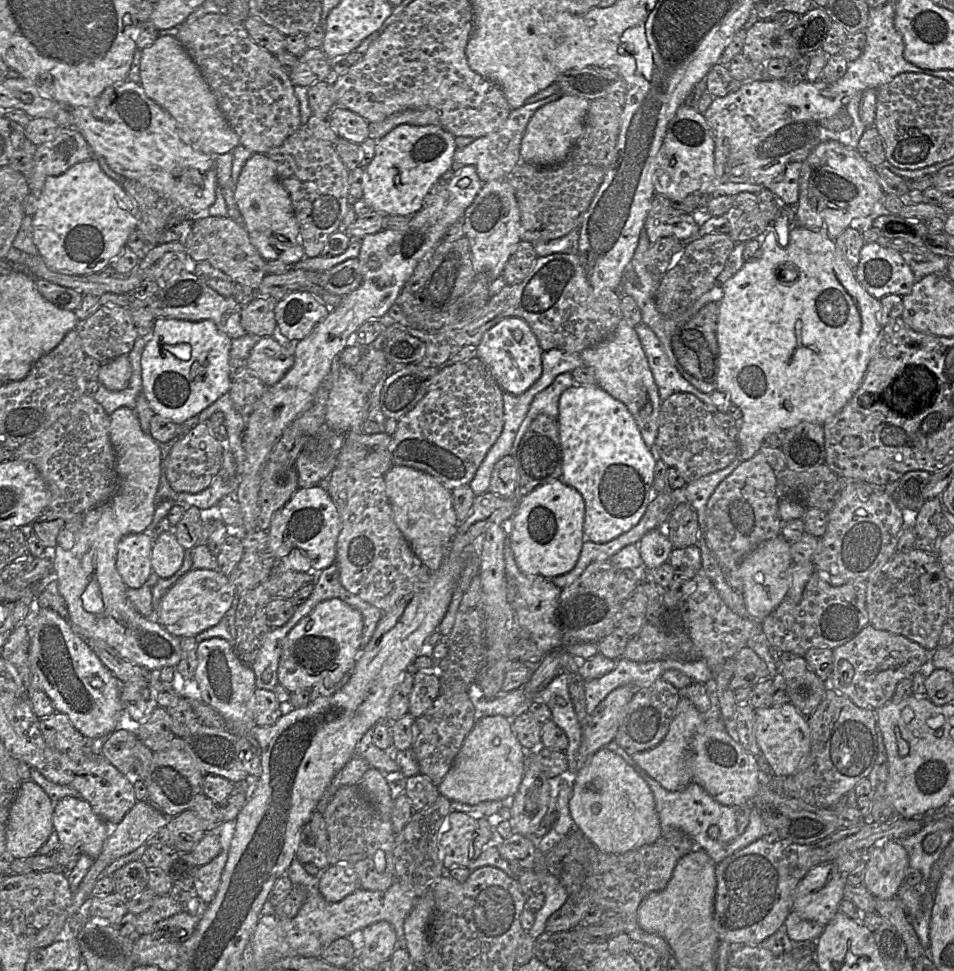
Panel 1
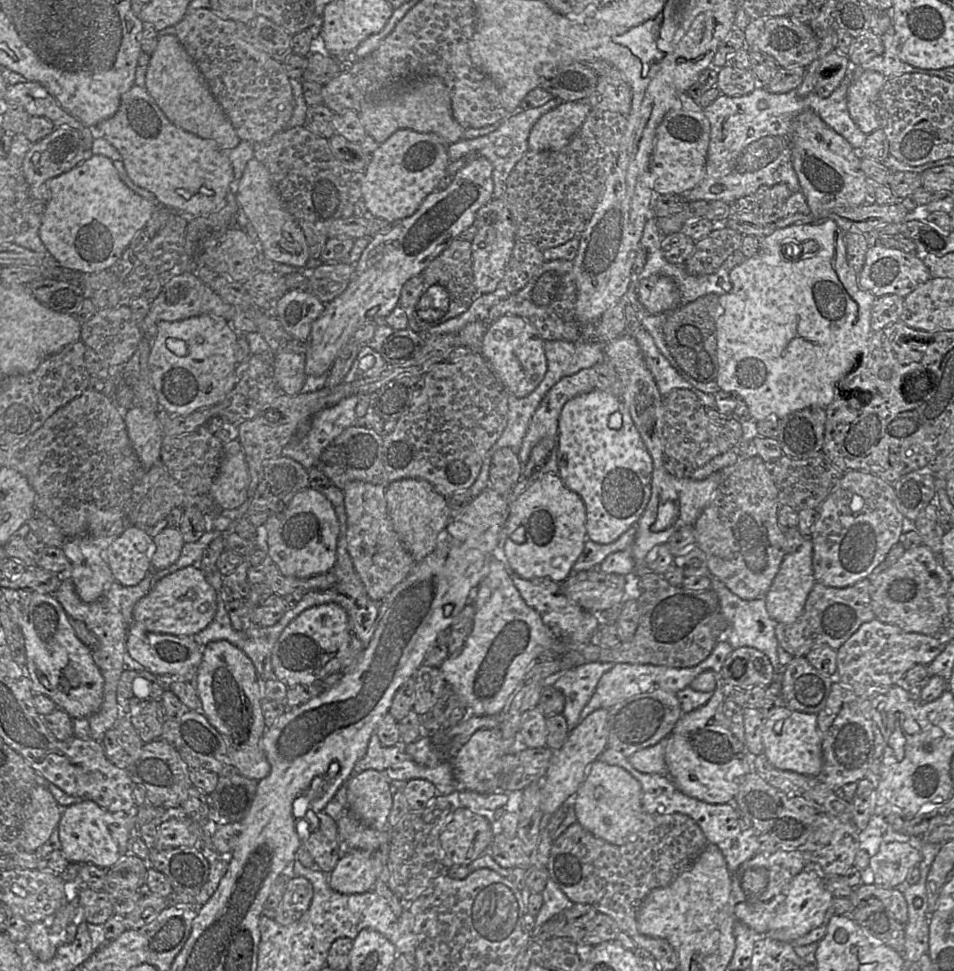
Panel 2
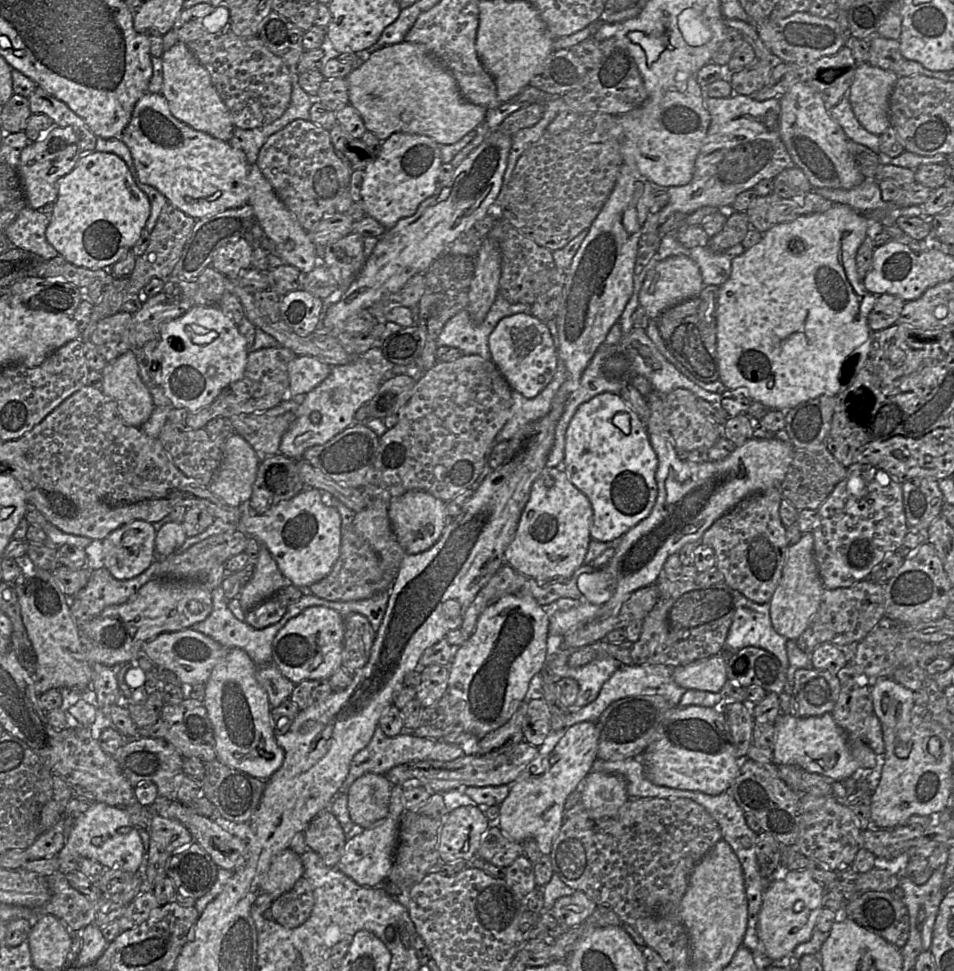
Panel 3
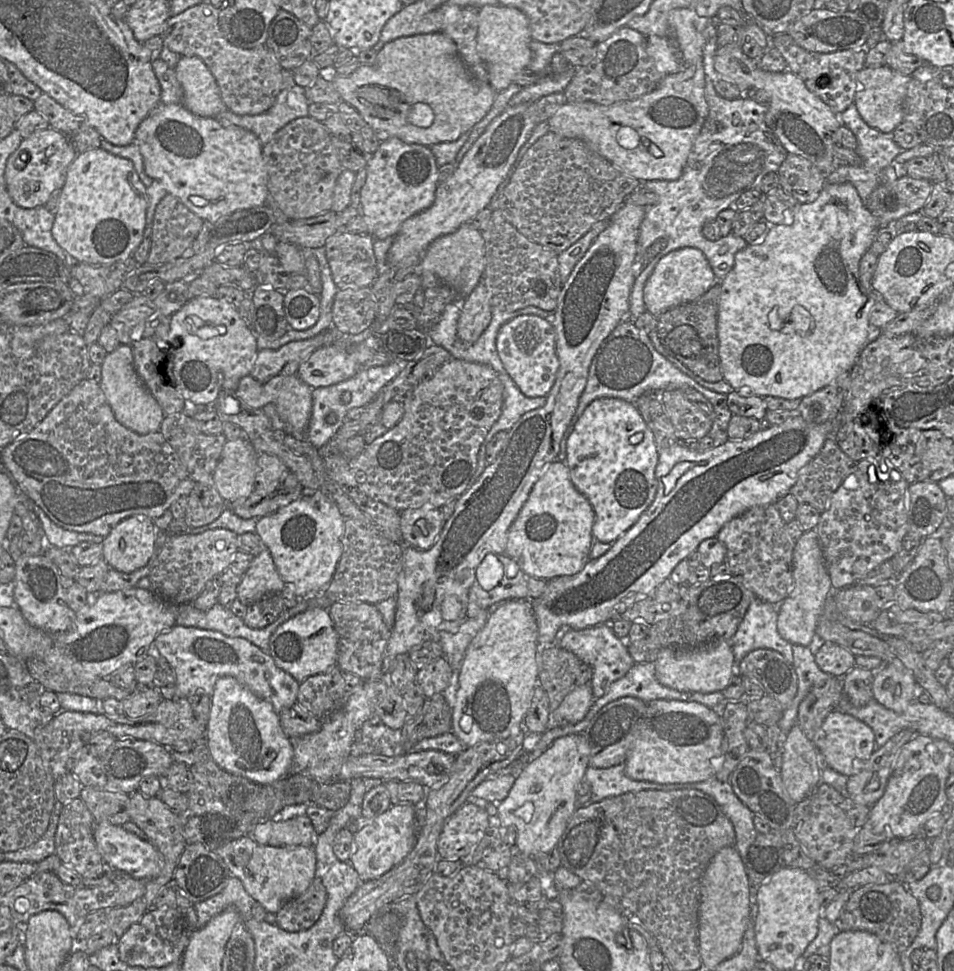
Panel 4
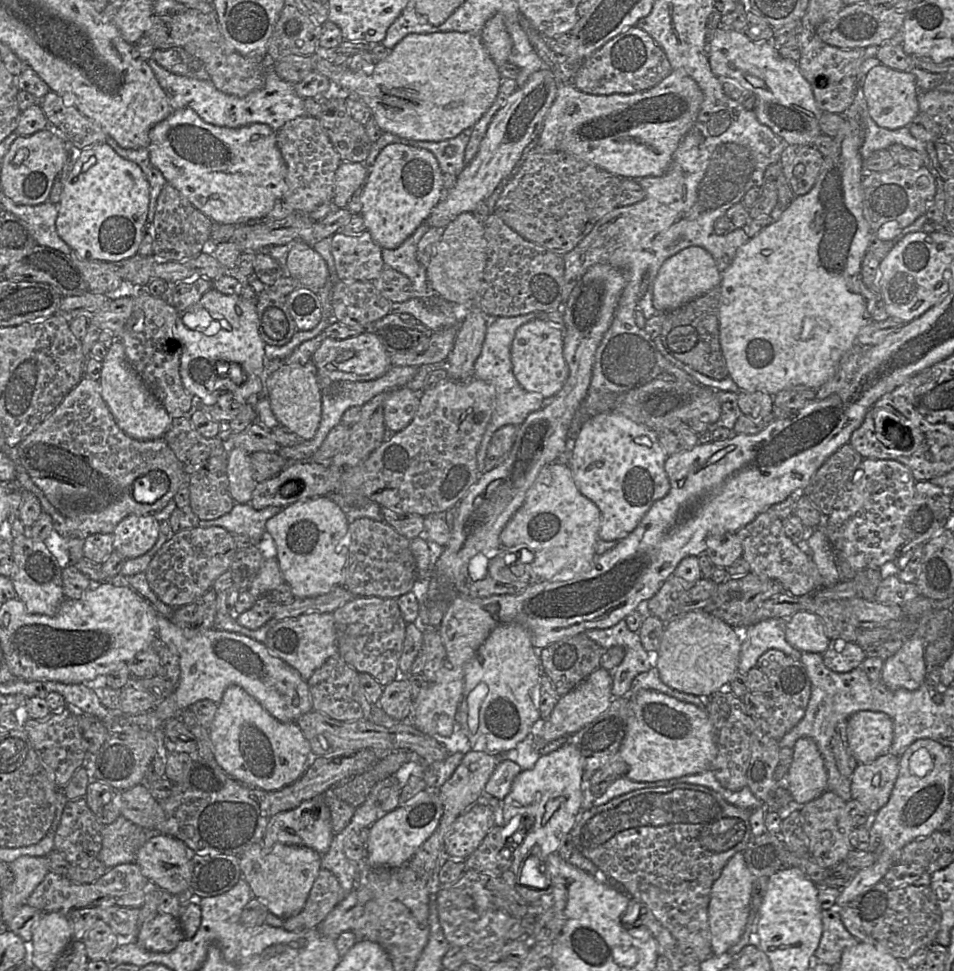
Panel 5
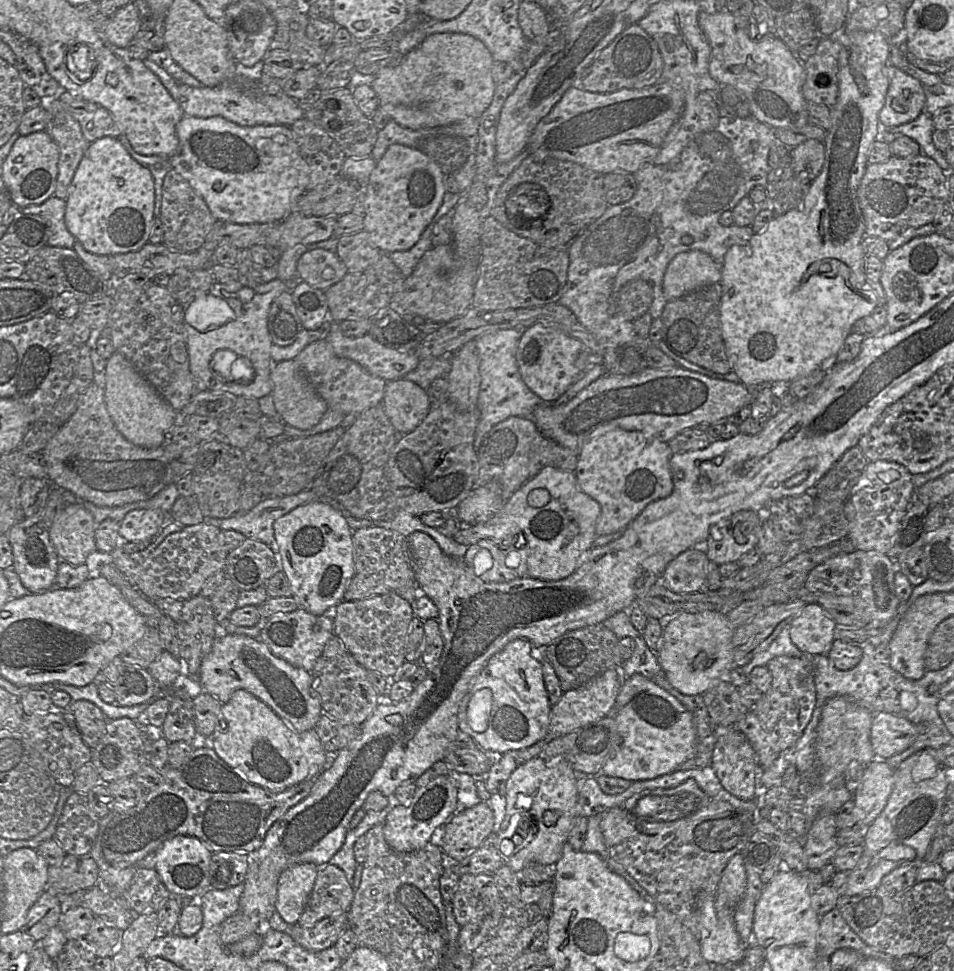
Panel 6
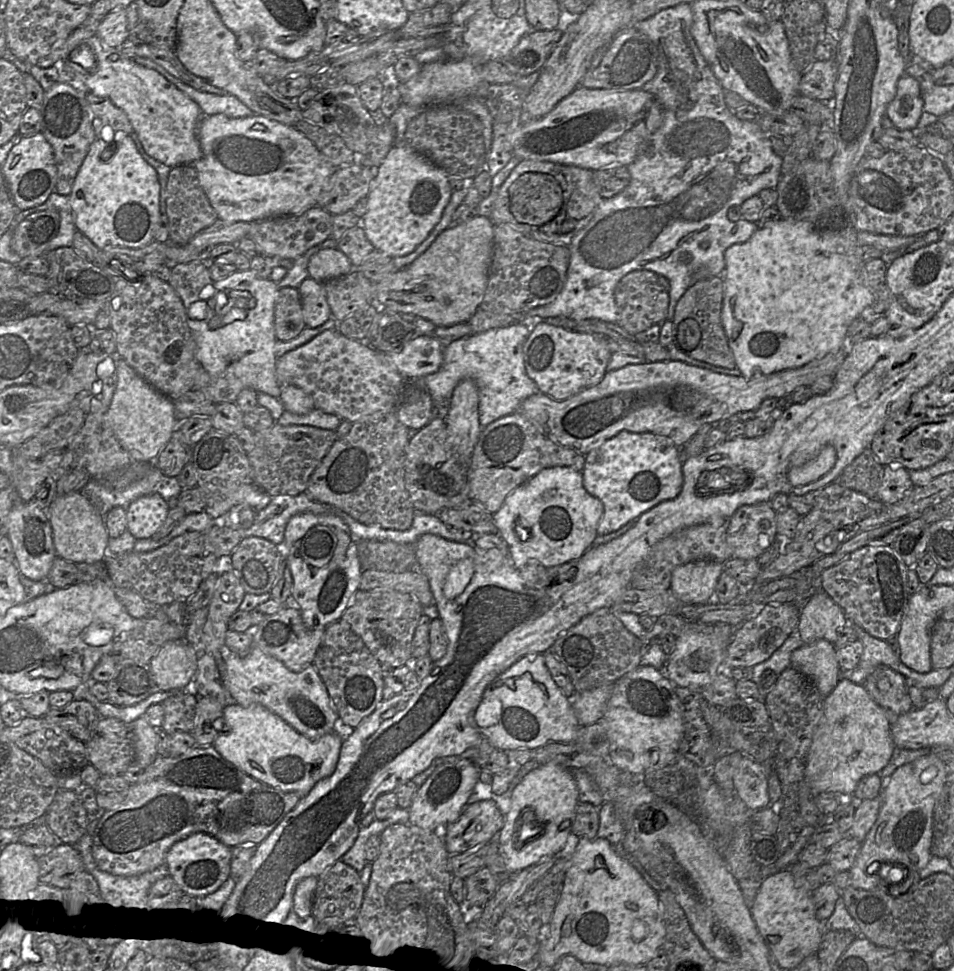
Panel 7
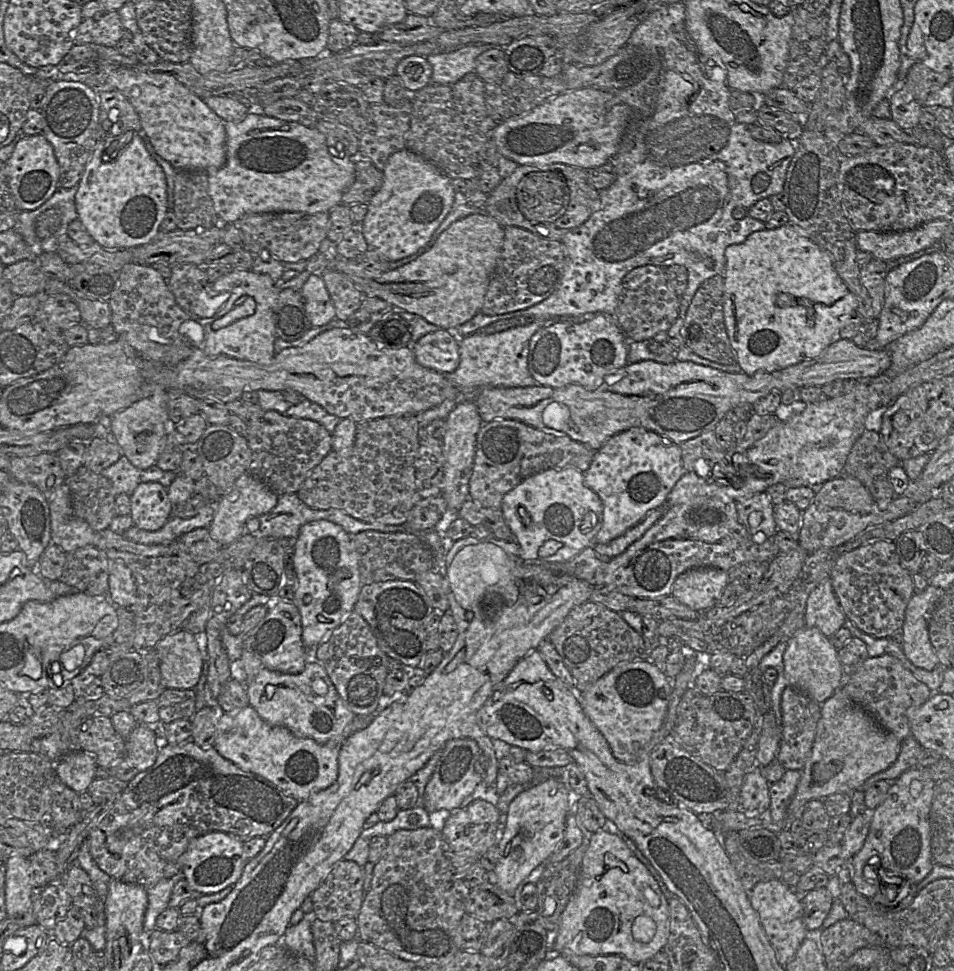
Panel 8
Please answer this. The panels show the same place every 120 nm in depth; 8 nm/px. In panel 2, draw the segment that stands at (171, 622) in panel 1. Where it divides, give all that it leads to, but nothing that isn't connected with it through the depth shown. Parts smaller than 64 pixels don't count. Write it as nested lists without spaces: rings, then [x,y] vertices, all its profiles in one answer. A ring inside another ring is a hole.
[[[188,566],[159,580],[133,608],[133,620],[146,631],[177,637],[192,637],[205,629],[217,611],[217,595],[208,583],[205,573],[195,566]]]

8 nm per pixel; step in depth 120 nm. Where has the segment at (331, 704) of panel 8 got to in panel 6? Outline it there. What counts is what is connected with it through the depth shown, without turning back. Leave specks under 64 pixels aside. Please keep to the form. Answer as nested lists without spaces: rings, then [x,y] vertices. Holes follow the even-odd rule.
[[[237,634],[215,637],[210,653],[202,660],[198,681],[202,692],[215,696],[222,704],[229,701],[235,690],[244,689],[248,691],[271,708],[276,715],[296,732],[313,730],[322,715],[320,698],[313,689],[312,673],[292,666],[282,658],[275,656],[267,645],[258,638]]]

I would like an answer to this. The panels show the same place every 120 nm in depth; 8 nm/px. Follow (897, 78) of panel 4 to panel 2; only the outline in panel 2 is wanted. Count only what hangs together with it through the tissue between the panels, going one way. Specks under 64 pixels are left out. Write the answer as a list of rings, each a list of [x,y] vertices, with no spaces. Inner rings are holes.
[[[871,70],[858,71],[851,82],[847,105],[851,118],[860,130],[869,135],[880,128],[877,100],[887,78]]]

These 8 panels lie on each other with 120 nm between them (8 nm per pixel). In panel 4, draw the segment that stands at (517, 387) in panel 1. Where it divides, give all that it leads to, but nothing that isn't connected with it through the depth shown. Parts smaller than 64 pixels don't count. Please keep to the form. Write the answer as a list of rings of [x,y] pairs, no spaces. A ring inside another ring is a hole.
[[[520,315],[500,328],[496,347],[505,370],[525,396],[547,397],[559,370],[556,332],[551,320],[536,315]]]

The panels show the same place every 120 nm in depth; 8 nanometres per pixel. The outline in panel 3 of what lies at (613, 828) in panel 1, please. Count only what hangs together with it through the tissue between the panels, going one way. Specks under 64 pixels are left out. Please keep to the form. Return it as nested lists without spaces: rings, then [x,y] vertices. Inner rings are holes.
[[[590,771],[580,783],[580,787],[581,802],[584,809],[592,811],[596,818],[614,816],[619,808],[629,799],[626,780],[618,774]]]

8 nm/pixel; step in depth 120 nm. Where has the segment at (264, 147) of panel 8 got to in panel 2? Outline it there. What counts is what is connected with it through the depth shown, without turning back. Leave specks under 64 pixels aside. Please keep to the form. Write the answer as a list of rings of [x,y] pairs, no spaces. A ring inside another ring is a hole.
[[[133,85],[121,97],[121,102],[117,112],[109,119],[100,123],[94,129],[97,135],[104,137],[115,149],[121,154],[125,170],[129,178],[139,187],[144,188],[154,194],[156,199],[167,208],[172,209],[175,213],[191,213],[193,215],[204,215],[221,210],[226,201],[227,193],[231,190],[231,183],[234,180],[234,173],[231,162],[227,154],[219,148],[217,143],[211,139],[205,139],[194,133],[186,131],[174,125],[159,108],[153,98],[145,88]]]

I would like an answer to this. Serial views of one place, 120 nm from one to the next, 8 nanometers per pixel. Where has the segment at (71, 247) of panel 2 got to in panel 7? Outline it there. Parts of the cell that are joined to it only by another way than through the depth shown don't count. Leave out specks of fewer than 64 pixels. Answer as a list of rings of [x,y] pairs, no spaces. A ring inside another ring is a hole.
[[[117,131],[113,141],[96,139],[79,169],[69,195],[75,226],[100,250],[105,247],[143,248],[154,241],[154,233],[160,217],[160,183],[157,171],[139,153],[130,135]],[[114,147],[113,158],[107,162],[101,159],[103,151]]]

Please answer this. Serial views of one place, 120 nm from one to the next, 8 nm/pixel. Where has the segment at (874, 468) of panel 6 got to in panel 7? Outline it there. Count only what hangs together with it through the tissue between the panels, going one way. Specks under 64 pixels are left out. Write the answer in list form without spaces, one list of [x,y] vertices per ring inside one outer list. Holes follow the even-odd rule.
[[[885,465],[876,499],[893,504],[900,501],[913,487],[909,471],[902,465]]]

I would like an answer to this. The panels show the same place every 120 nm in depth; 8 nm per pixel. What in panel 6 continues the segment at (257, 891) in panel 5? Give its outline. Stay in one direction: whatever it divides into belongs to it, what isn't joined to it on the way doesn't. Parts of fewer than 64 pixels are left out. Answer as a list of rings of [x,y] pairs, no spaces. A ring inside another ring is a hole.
[[[301,863],[281,873],[275,909],[286,923],[293,925],[298,922],[314,887],[317,870],[312,863]]]

